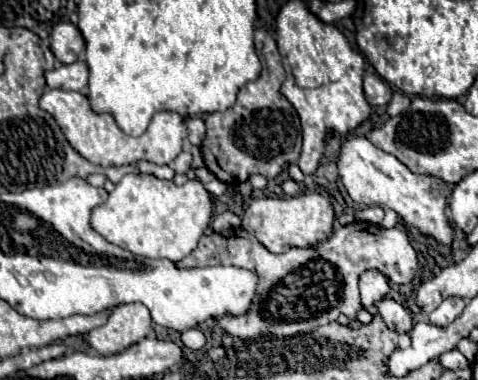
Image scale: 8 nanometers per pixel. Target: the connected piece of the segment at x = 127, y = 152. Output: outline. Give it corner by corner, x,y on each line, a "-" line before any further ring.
47,89
43,93
39,105
41,105
41,109
45,109
47,113
51,113
55,117
63,135
71,143
71,147
75,147
75,151
79,151
87,161
91,161
93,165
99,165
99,167
111,167
111,165
119,167
119,165
127,165
127,163
133,163
139,159
145,159
145,161
151,161
157,165
169,165
183,151
183,141
187,137
185,117
181,117
175,111
155,113
147,131
141,137
131,137
131,135
125,135
117,127
111,113
95,113
91,109
87,95
83,95
83,93
63,91
63,89

